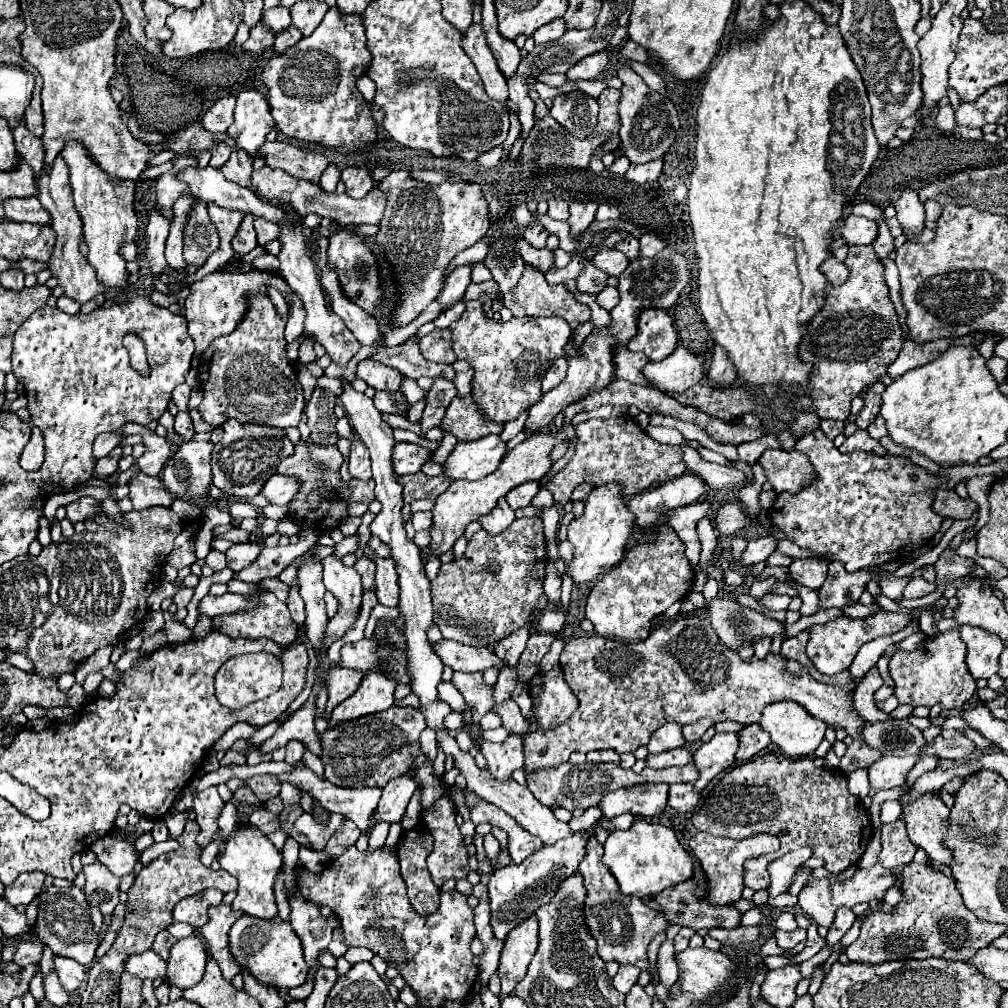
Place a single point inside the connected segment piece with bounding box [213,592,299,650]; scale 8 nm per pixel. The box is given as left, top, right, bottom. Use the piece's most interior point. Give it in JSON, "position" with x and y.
{"position":[271,620]}

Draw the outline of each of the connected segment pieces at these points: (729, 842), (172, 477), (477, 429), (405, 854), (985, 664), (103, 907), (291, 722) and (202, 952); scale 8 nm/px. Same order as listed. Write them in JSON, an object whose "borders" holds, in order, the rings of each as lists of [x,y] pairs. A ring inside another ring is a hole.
{"borders":[[[[697,832],[691,838],[689,846],[691,846],[693,856],[701,862],[701,868],[705,872],[707,896],[703,900],[715,906],[729,906],[729,904],[735,904],[743,892],[743,862],[747,858],[757,858],[757,856],[779,850],[779,840],[771,834],[759,834],[759,836],[745,838],[745,840],[733,840],[733,838],[719,838],[713,834]]],[[[213,442],[181,444],[163,468],[163,484],[177,498],[209,498],[207,484],[211,484],[211,452]]],[[[467,394],[465,398],[459,398],[459,396],[453,398],[441,426],[443,430],[451,432],[459,442],[471,442],[487,434],[503,432],[503,424],[487,420],[485,414],[475,404],[475,400],[471,398],[471,394]]],[[[425,828],[407,830],[397,842],[401,876],[407,884],[409,902],[419,916],[429,916],[439,908],[439,888],[433,884],[425,864],[431,848],[433,840]]],[[[961,626],[959,628],[961,640],[967,644],[967,666],[969,672],[979,678],[991,678],[999,670],[999,654],[1003,652],[1005,644],[999,636],[985,632],[983,628],[975,626]]],[[[91,864],[83,868],[87,876],[85,896],[91,906],[97,906],[103,916],[111,916],[115,906],[119,904],[119,878],[113,876],[103,864]]],[[[311,698],[305,702],[303,708],[299,708],[269,740],[265,740],[259,746],[261,754],[269,754],[281,746],[285,746],[289,740],[301,740],[305,742],[305,746],[315,754],[315,756],[322,757],[322,747],[319,738],[315,736],[315,726],[311,720]]],[[[199,936],[179,940],[171,948],[171,958],[167,962],[167,976],[171,976],[171,986],[185,990],[199,984],[205,974],[205,964],[207,948]]]]}

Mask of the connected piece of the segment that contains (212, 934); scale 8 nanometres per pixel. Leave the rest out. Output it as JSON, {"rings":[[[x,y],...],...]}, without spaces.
{"rings":[[[231,904],[211,906],[209,922],[199,930],[201,938],[209,946],[209,956],[219,962],[221,972],[227,980],[233,980],[233,976],[237,972],[241,972],[241,966],[235,962],[233,954],[229,952],[229,930],[235,924],[235,920],[241,916],[243,916],[243,912],[233,910]]]}

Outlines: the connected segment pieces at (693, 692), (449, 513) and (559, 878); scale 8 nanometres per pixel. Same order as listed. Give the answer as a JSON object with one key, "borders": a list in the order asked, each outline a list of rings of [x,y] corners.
{"borders":[[[[685,614],[679,618],[667,620],[667,622],[659,624],[647,640],[635,642],[635,644],[623,644],[619,640],[607,640],[603,636],[589,636],[589,634],[573,636],[571,640],[567,640],[565,650],[561,654],[561,668],[565,672],[565,680],[567,680],[571,692],[579,700],[579,708],[573,712],[573,716],[565,724],[525,736],[525,766],[523,768],[527,774],[535,772],[537,768],[549,768],[549,766],[555,768],[555,766],[567,762],[573,752],[587,754],[591,750],[607,750],[607,748],[615,750],[617,754],[635,752],[639,746],[645,746],[649,742],[651,734],[657,728],[661,728],[665,722],[677,722],[677,724],[685,726],[685,724],[693,724],[693,722],[709,716],[715,722],[735,720],[741,724],[753,724],[759,720],[759,712],[763,710],[765,704],[779,702],[779,700],[793,700],[793,702],[801,704],[803,708],[807,708],[807,712],[811,716],[823,720],[825,724],[829,724],[833,728],[843,728],[847,732],[847,736],[853,738],[853,742],[847,746],[845,756],[839,762],[841,772],[849,774],[859,768],[869,768],[883,754],[879,750],[873,750],[861,736],[865,720],[853,708],[853,692],[855,692],[857,684],[863,680],[863,676],[877,664],[879,656],[883,654],[883,650],[889,644],[899,642],[917,630],[919,630],[917,620],[913,620],[907,628],[903,628],[903,632],[899,632],[895,636],[885,636],[879,640],[871,640],[871,644],[863,644],[863,648],[859,650],[859,654],[855,656],[855,660],[851,664],[851,684],[847,684],[845,688],[831,688],[831,686],[815,680],[803,664],[799,664],[797,660],[785,660],[785,656],[781,656],[781,654],[769,652],[765,658],[753,656],[749,660],[743,660],[735,650],[727,648],[719,640],[715,630],[711,628],[711,622],[701,614]]],[[[571,422],[563,424],[563,430],[553,434],[533,434],[531,438],[527,438],[525,442],[521,442],[519,446],[515,446],[505,458],[503,464],[489,476],[481,478],[481,480],[453,480],[451,486],[437,498],[435,508],[433,508],[433,528],[431,528],[431,548],[435,554],[443,554],[449,548],[453,548],[455,540],[465,532],[467,524],[471,524],[473,520],[479,520],[479,516],[491,512],[497,504],[499,498],[507,496],[509,490],[525,484],[525,482],[539,482],[553,466],[553,460],[549,458],[551,450],[557,444],[571,444],[575,438],[575,426]]],[[[595,826],[587,828],[585,832],[571,834],[569,838],[563,838],[553,846],[543,846],[539,852],[531,854],[519,866],[509,864],[491,874],[489,904],[491,904],[491,926],[493,926],[495,938],[505,940],[505,936],[513,930],[513,926],[517,926],[523,918],[529,918],[531,914],[535,914],[537,908],[541,908],[545,902],[547,904],[551,902],[559,884],[567,880],[571,874],[575,874],[579,860],[583,860],[585,856],[585,846],[591,836],[595,836]]]]}

